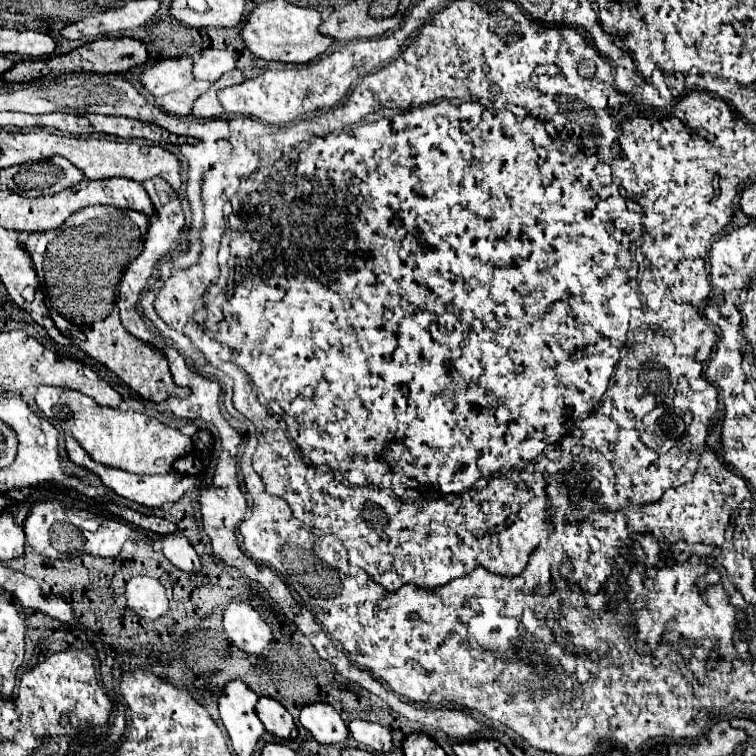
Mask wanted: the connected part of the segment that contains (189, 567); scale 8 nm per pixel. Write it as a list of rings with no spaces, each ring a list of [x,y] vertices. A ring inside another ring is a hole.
[[[175,533],[161,535],[161,543],[163,543],[163,555],[177,569],[187,571],[187,573],[197,573],[201,569],[199,555],[195,553],[191,543],[183,535],[175,535]]]

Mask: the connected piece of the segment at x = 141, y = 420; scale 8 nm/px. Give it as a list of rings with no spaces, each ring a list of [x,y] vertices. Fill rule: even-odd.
[[[41,385],[37,387],[35,403],[45,419],[63,431],[69,431],[93,461],[107,467],[117,467],[135,475],[161,475],[169,473],[173,461],[191,449],[191,439],[181,435],[177,429],[137,411],[121,411],[97,405],[97,401],[91,397],[73,389]]]

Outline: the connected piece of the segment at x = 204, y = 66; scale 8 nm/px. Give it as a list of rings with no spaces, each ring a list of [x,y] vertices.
[[[205,49],[193,61],[195,61],[193,77],[211,83],[235,67],[235,57],[229,51],[217,51],[217,49]]]

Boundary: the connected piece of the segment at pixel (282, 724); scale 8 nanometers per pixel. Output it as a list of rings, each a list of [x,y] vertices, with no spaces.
[[[261,697],[257,701],[255,711],[257,711],[257,717],[261,719],[261,723],[265,725],[265,729],[269,733],[273,733],[275,737],[281,737],[281,739],[295,739],[297,737],[297,727],[293,723],[293,717],[275,699]]]

